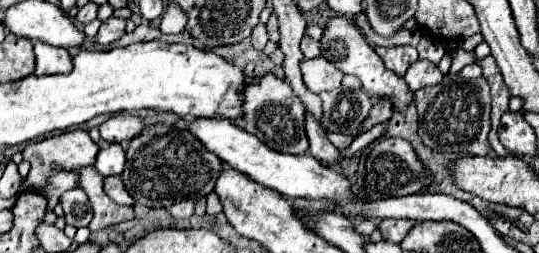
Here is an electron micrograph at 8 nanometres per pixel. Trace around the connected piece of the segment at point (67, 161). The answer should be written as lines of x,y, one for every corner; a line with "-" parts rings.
70,130
70,132
62,132
58,136
52,136
52,138
46,138
42,142
32,142
24,148
24,160
28,160
32,164
30,168
30,174
26,178
26,182
34,188
44,188
48,178
62,172
62,170
80,170
84,166
92,166
94,160
96,160
96,154
98,154
98,144
94,144
88,136
86,130

